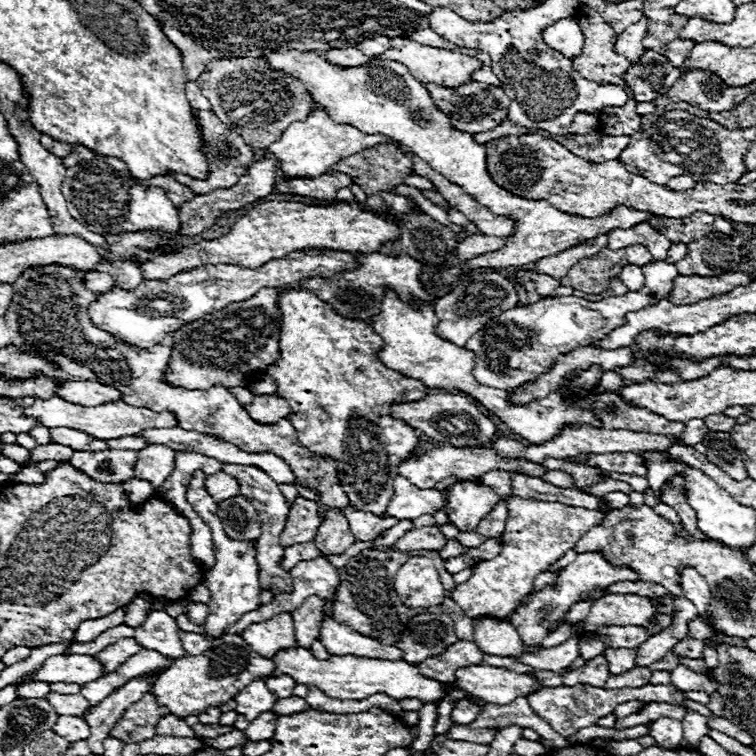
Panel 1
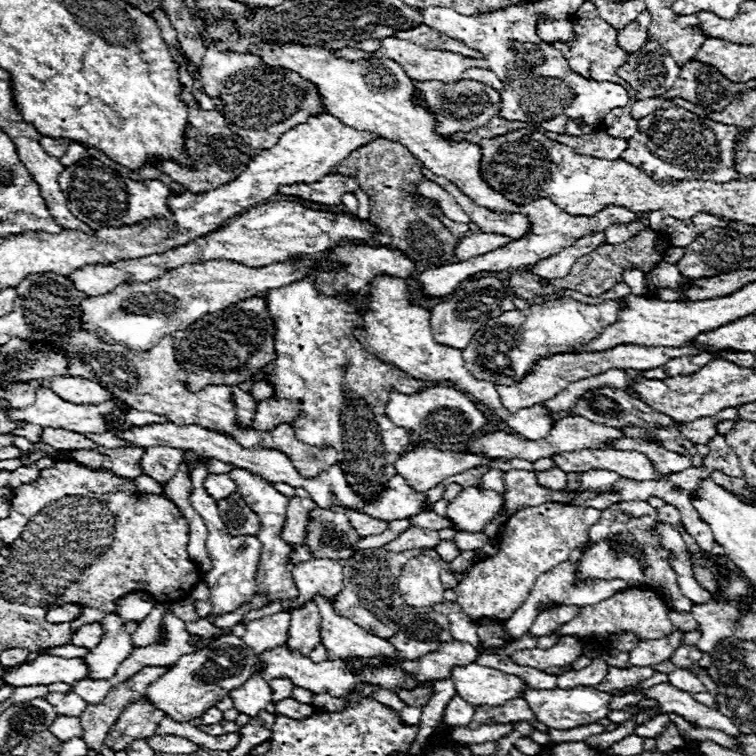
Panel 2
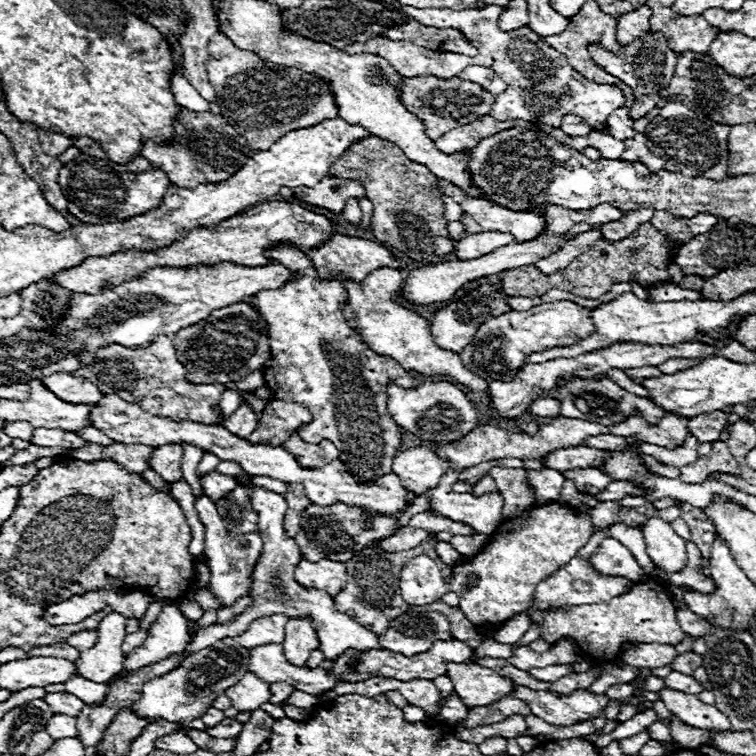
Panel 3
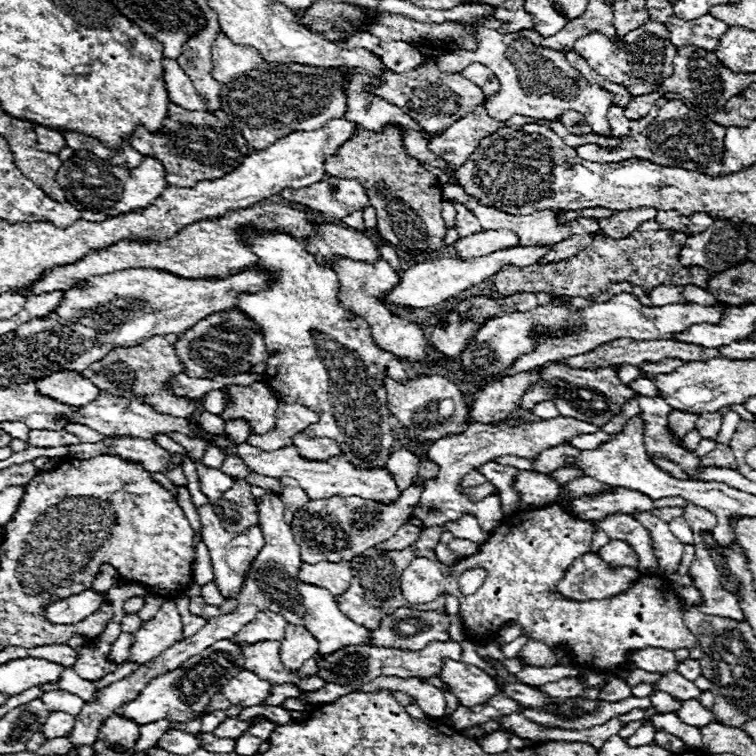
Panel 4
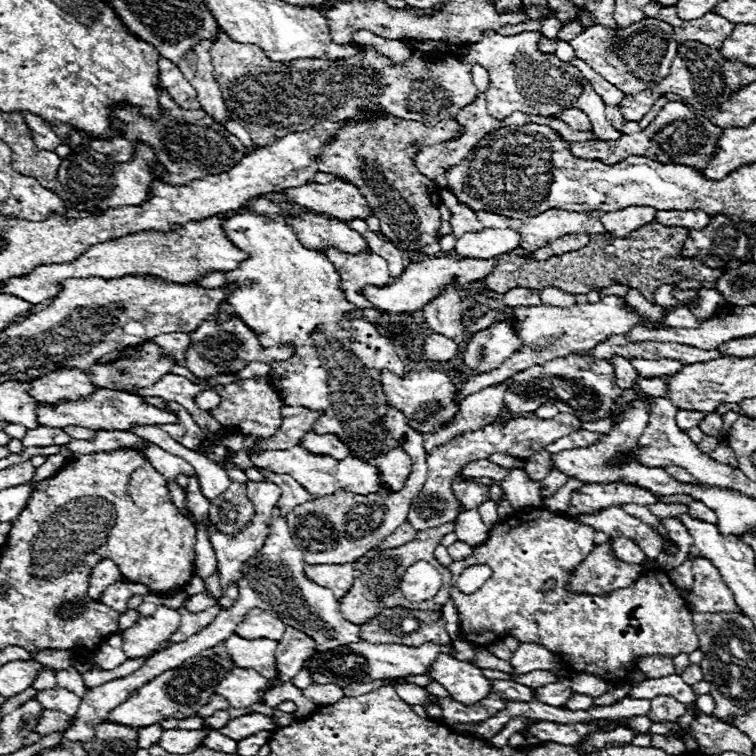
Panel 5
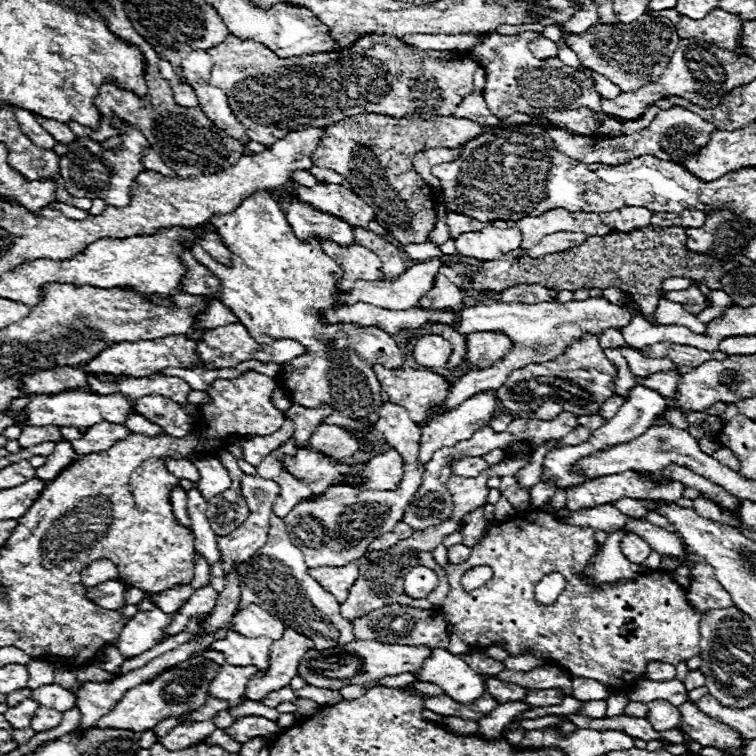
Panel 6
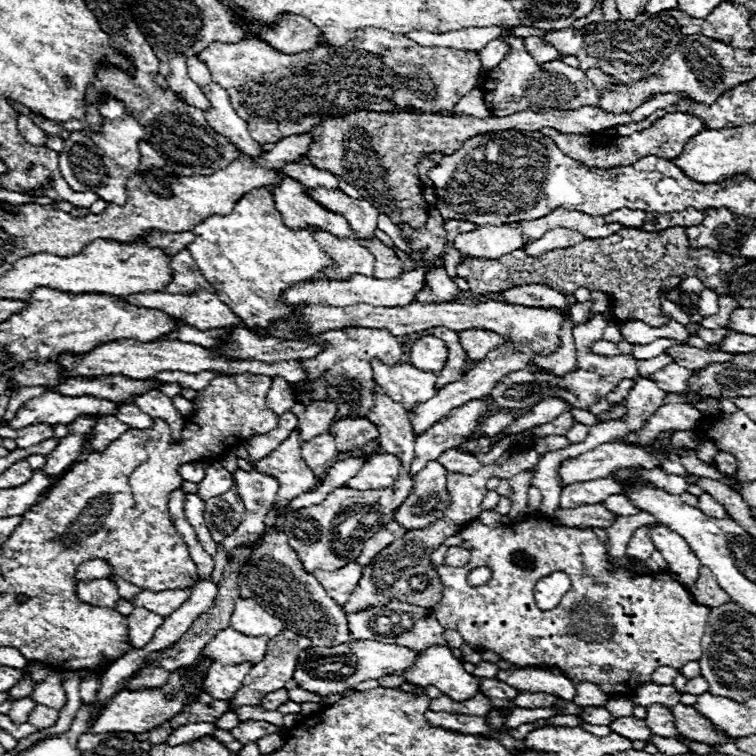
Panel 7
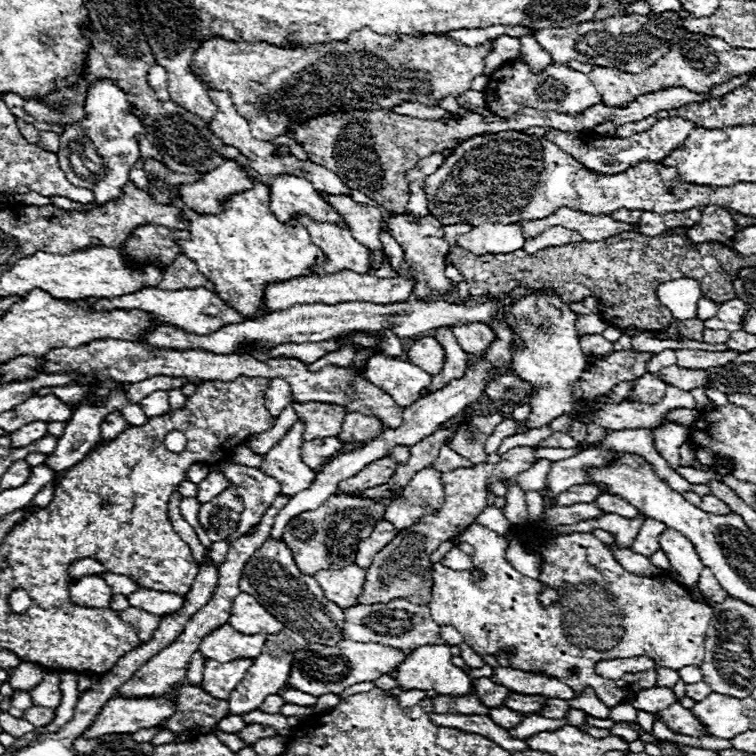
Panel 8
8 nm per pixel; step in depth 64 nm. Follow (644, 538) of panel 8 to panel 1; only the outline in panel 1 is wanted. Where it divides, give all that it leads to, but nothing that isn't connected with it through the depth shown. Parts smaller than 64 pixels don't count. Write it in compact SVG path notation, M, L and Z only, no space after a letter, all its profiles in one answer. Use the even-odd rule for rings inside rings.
M584 552L584 554L578 554L576 562L572 562L570 566L566 566L566 568L558 574L558 578L556 578L554 584L544 586L540 592L528 594L528 596L516 606L516 610L514 610L510 616L502 618L502 620L508 622L508 624L512 624L512 626L518 630L520 638L524 638L524 644L528 644L528 646L540 644L550 632L558 630L560 620L564 618L564 614L566 614L576 602L580 602L586 594L592 594L594 590L606 588L606 586L610 586L610 584L614 584L614 582L620 582L620 580L632 580L632 582L634 582L634 580L638 580L638 578L636 578L636 572L632 572L632 570L628 570L628 568L612 568L612 566L606 562L606 558L602 558L600 552Z

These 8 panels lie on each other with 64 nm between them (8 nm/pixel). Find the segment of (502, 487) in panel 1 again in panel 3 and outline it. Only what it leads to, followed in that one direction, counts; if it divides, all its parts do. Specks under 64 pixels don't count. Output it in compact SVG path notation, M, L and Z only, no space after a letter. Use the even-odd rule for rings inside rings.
M484 476L474 488L472 488L472 492L474 494L486 494L486 492L496 492L498 488L496 488L496 482L492 480L492 476Z

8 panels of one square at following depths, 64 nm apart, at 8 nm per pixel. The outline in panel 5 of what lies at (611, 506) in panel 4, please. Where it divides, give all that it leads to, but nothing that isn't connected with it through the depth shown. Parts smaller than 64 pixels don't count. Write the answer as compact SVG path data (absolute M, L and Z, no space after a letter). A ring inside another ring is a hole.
M622 482L614 484L588 484L576 490L570 498L568 514L594 514L606 510L610 506L624 506L624 504L654 504L658 498L648 490L640 490L638 486L624 486Z

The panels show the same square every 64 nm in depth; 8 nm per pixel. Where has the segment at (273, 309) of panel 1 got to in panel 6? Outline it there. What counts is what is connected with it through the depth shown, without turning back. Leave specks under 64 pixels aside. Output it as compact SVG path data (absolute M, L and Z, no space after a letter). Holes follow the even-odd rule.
M236 322L236 324L228 324L228 326L220 326L220 328L204 328L202 340L196 342L196 354L198 354L200 362L202 362L202 368L220 370L220 368L236 368L240 362L246 362L246 360L282 364L282 362L288 362L292 358L304 354L304 346L290 339L272 342L268 346L260 346L250 336L250 332L246 330L246 326L240 324L240 322ZM280 350L282 350L282 354L280 354Z

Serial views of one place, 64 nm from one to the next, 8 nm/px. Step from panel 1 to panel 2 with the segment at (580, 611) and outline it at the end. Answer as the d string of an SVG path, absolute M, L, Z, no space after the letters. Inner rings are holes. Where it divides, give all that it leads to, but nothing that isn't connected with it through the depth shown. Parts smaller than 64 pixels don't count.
M562 606L558 610L550 610L540 614L534 624L530 626L530 632L534 636L546 636L554 630L558 630L564 622L570 622L572 618L576 618L580 614L580 606Z

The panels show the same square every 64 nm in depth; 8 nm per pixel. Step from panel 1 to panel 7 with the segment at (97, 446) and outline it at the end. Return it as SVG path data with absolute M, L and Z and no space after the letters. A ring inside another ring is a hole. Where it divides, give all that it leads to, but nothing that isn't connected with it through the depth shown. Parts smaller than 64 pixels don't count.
M26 426L16 436L16 444L18 444L18 448L28 448L28 446L40 444L42 440L48 440L48 438L54 438L52 426Z

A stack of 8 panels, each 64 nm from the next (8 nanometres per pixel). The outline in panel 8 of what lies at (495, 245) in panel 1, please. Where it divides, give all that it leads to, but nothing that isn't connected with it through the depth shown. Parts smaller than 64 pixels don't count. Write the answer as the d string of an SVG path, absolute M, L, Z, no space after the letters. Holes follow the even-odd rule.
M482 224L468 234L456 236L456 246L476 256L510 254L522 250L524 242L526 238L520 224Z

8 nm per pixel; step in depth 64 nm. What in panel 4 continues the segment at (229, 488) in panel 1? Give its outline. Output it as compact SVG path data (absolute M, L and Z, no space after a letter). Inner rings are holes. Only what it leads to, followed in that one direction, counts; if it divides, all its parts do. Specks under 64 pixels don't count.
M198 462L198 476L200 476L200 486L202 492L214 502L216 498L220 498L228 488L232 488L234 480L230 476L224 476L222 470L216 468L206 468L202 466L202 462Z

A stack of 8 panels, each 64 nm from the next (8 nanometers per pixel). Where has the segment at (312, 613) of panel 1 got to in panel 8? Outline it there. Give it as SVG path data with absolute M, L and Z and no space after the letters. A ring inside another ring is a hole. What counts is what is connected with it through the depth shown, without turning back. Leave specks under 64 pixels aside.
M284 628L280 634L268 636L268 640L264 644L264 654L260 654L260 658L256 658L252 662L252 666L248 670L250 676L246 676L244 682L240 682L240 686L236 686L236 690L232 692L232 698L228 700L230 702L230 714L244 714L244 712L256 710L258 706L262 706L262 702L268 694L280 692L284 688L284 684L288 682L294 652L298 652L306 646L308 646L308 640L298 636L296 632L292 632L288 628Z

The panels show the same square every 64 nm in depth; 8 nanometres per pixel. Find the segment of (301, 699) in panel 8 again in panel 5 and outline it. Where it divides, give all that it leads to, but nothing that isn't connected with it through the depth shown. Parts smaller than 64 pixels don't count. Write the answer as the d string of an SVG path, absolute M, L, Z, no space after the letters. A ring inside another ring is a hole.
M312 684L302 692L306 698L310 698L314 704L332 704L338 702L344 696L344 688L336 684Z

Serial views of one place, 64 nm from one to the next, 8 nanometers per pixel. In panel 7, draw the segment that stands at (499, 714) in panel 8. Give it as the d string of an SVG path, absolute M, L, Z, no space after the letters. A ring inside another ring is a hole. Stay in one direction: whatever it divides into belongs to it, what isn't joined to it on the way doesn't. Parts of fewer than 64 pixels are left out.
M544 708L544 710L512 710L512 714L506 720L506 728L518 728L520 724L528 724L528 722L536 722L536 720L544 720L554 716L556 710L554 708Z

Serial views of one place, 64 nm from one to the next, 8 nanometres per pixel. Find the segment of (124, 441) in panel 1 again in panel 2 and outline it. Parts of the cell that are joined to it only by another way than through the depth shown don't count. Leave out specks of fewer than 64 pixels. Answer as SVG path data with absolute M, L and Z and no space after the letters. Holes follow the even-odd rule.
M107 432L104 434L84 434L87 438L90 438L92 441L96 442L100 446L104 446L111 449L116 448L128 448L132 444L124 442L122 438L118 438L114 434Z

